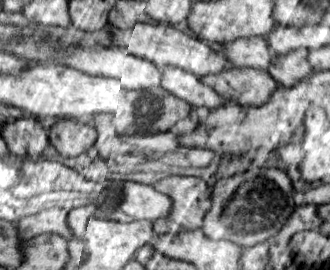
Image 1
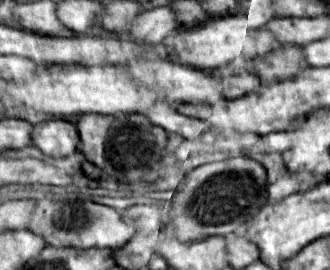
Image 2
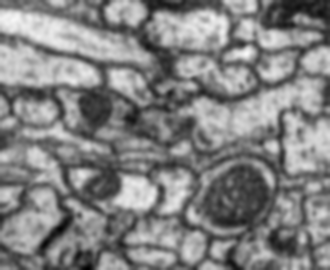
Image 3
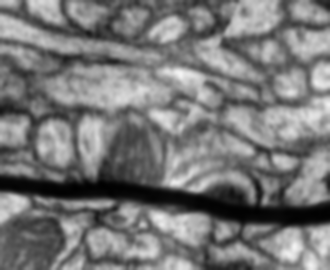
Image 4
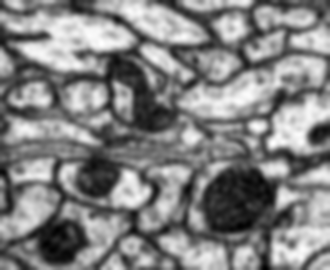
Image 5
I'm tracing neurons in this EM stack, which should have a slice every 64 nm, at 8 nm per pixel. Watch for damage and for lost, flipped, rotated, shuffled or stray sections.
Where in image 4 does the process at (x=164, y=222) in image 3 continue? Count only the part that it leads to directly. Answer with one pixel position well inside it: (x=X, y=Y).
(x=195, y=229)

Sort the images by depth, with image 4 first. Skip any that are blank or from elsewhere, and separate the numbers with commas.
4, 2, 5, 1, 3

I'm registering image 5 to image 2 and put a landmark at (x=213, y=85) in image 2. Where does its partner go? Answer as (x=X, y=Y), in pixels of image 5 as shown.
(x=212, y=34)

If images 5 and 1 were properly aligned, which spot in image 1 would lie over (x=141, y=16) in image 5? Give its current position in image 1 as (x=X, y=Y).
(x=170, y=51)

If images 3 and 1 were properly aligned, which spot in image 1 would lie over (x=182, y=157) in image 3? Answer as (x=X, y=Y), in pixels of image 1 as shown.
(x=197, y=169)

